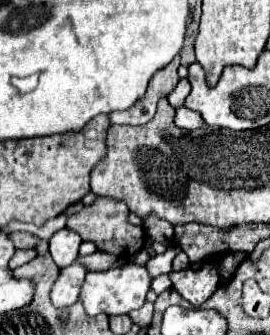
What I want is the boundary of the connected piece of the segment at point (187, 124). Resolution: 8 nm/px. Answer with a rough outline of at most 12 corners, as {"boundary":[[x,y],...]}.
{"boundary":[[188,107],[176,109],[174,123],[188,131],[204,125]]}

